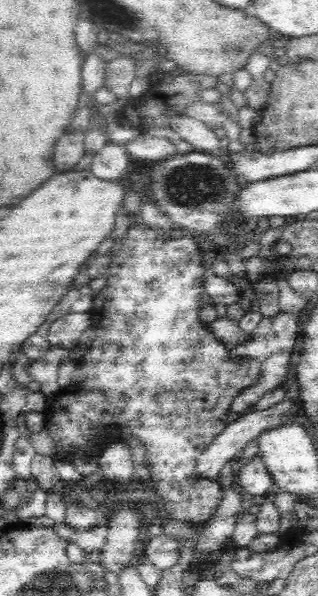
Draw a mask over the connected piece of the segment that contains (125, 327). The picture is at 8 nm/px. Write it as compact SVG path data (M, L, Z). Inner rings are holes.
M134 223L130 226L123 240L117 244L116 251L107 271L108 281L106 281L106 286L93 297L93 305L89 315L91 316L91 325L96 333L94 340L83 357L76 361L76 371L72 373L70 383L64 389L60 388L54 397L47 398L47 403L49 404L44 411L46 418L44 429L48 431L48 435L54 441L53 459L58 457L68 458L70 455L71 457L74 457L74 455L99 457L102 449L108 443L112 443L112 441L113 443L116 443L116 441L126 441L128 435L134 437L134 439L138 439L144 445L144 449L146 449L146 459L144 462L150 473L148 481L156 483L154 493L164 501L165 510L170 514L169 519L172 521L188 522L189 527L200 534L206 528L209 520L215 515L215 511L220 505L224 493L222 492L223 486L218 484L217 480L206 479L196 472L196 459L216 439L216 436L224 431L224 428L233 417L230 407L232 407L234 397L238 393L244 392L248 387L255 385L259 379L261 370L256 360L248 358L244 359L244 361L234 361L229 356L230 346L216 339L214 334L210 332L208 324L200 320L199 300L203 300L203 294L205 293L203 278L207 270L204 267L202 259L202 249L198 247L198 243L195 243L193 237L188 235L187 232L174 228L168 234L157 234L144 223Z

